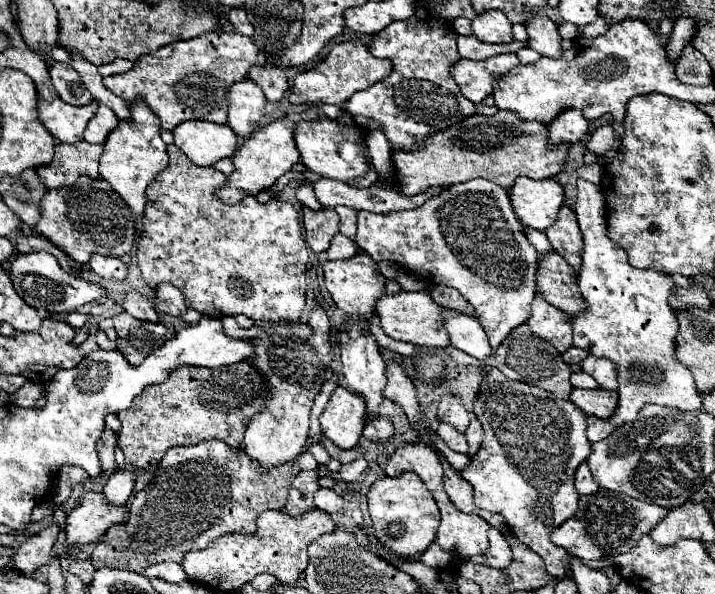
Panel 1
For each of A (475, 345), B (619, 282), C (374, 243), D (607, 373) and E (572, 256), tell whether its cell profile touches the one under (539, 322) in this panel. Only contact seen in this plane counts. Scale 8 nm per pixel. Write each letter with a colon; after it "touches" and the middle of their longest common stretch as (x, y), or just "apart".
A: apart
B: touches (571, 330)
C: touches (531, 307)
D: apart
E: apart

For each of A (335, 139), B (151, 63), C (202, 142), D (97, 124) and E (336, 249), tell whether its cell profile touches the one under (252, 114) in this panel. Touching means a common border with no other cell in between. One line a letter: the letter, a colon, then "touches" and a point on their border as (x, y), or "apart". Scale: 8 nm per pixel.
A: apart
B: touches (226, 97)
C: touches (232, 129)
D: apart
E: apart

